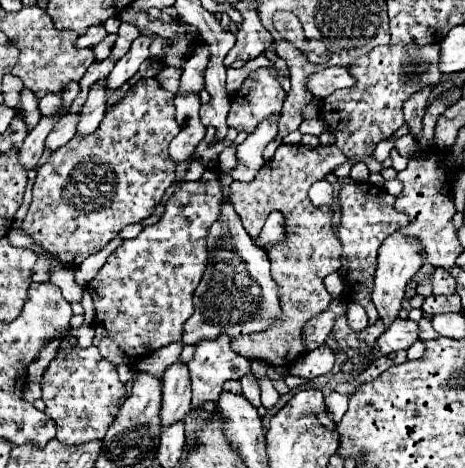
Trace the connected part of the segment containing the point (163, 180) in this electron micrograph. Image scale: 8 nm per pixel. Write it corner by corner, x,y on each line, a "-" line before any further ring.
155,78
137,82
127,96
115,104
101,126
89,136
75,136
63,148
51,152
47,164
37,170
33,202
21,228
43,246
43,250
65,266
77,266
91,254
103,250
125,226
141,222
153,214
165,190
175,180
175,164
169,158
169,142
179,134
175,120
175,94
165,92

